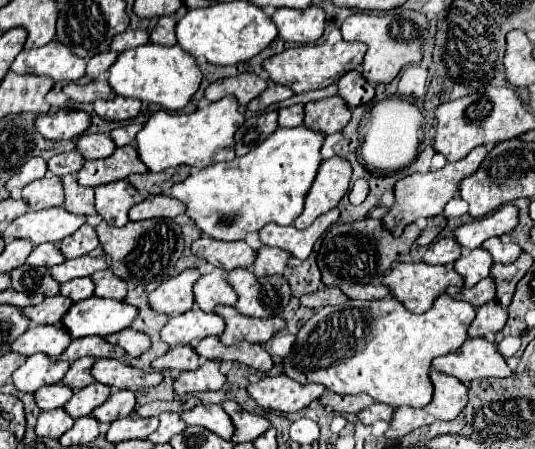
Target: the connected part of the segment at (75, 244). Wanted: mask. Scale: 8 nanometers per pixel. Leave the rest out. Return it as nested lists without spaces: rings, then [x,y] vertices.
[[[90,224],[80,226],[72,236],[66,236],[60,242],[60,250],[66,258],[80,258],[84,254],[90,254],[98,246],[98,236]]]

